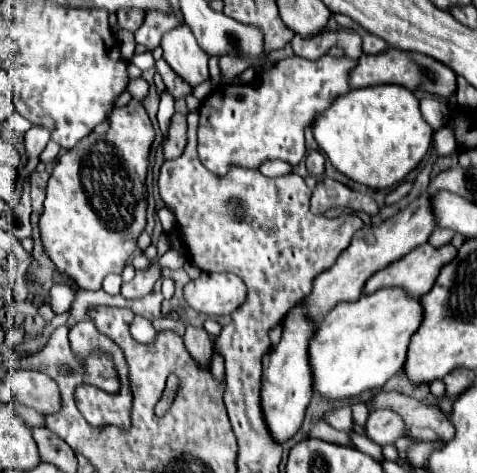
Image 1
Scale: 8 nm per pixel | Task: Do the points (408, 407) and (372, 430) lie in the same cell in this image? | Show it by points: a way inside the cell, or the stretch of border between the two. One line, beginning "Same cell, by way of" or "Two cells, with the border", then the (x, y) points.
Two cells, with the border (373, 411), (379, 409), (390, 409), (391, 411), (397, 412), (400, 416), (402, 416), (406, 423), (406, 431), (404, 436)

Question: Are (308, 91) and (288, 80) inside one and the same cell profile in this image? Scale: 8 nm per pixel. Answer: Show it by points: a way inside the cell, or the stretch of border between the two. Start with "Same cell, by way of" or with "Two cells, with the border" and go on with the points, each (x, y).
Same cell, by way of (298, 89)

